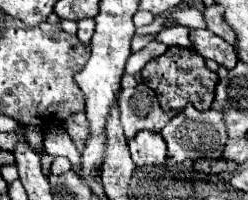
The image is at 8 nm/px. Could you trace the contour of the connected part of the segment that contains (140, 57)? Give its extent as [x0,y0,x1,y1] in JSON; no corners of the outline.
[131,40,168,76]

